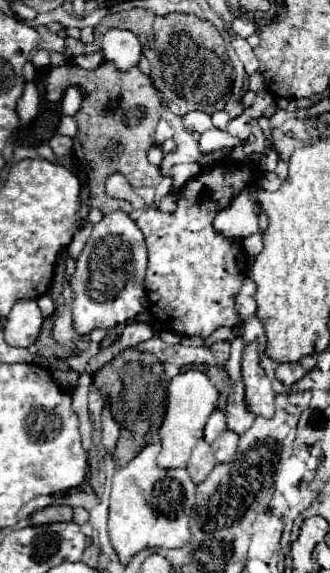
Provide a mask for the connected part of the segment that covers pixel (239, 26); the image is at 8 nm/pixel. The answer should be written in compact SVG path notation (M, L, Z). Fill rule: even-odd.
M236 19L236 21L232 23L232 33L234 33L236 37L240 37L240 39L248 39L250 35L254 35L254 33L256 33L256 27L254 27L254 23L252 23L252 21Z

